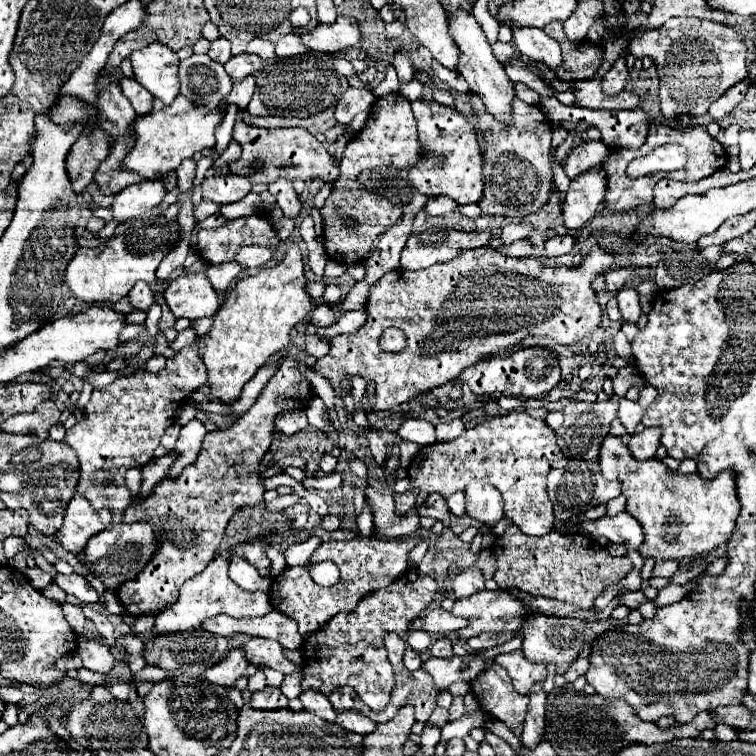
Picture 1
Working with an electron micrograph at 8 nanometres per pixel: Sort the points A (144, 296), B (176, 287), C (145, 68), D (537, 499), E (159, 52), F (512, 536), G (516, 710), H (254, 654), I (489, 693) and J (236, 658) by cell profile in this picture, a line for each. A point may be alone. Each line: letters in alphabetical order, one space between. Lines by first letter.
A
B
C E
D
F
G I
H
J

